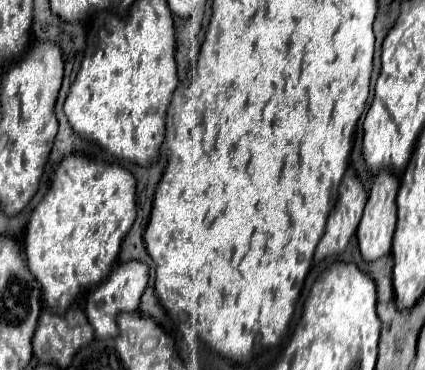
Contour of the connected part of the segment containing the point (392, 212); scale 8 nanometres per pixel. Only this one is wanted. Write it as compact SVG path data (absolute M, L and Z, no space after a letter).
M378 171L372 189L370 189L370 197L368 203L364 207L364 215L362 221L358 225L356 237L358 237L358 247L362 253L364 261L376 261L382 255L388 255L392 249L392 235L394 235L394 227L396 227L396 193L398 193L398 177L392 171Z

